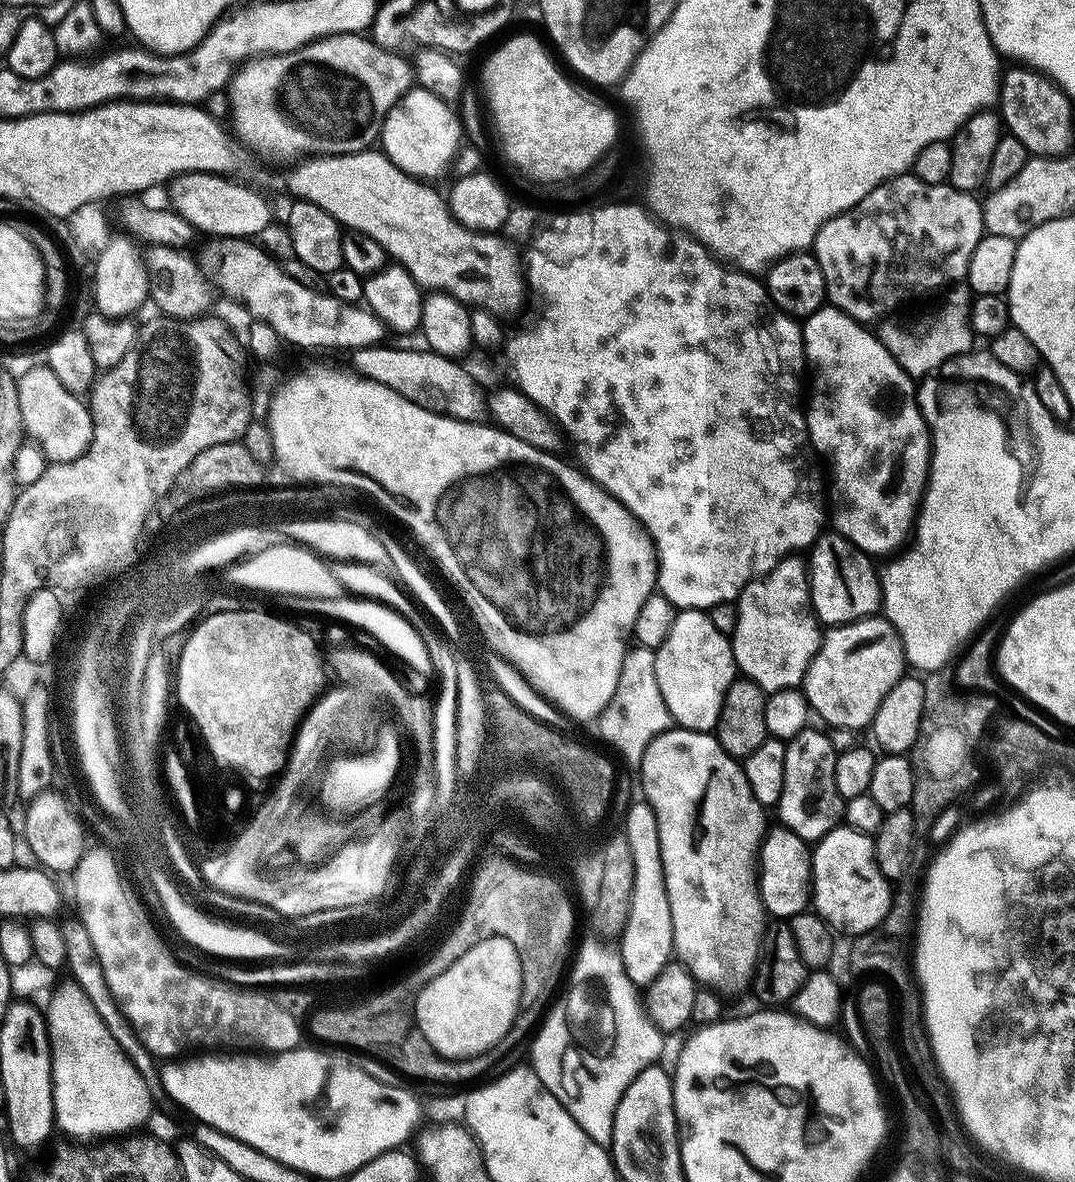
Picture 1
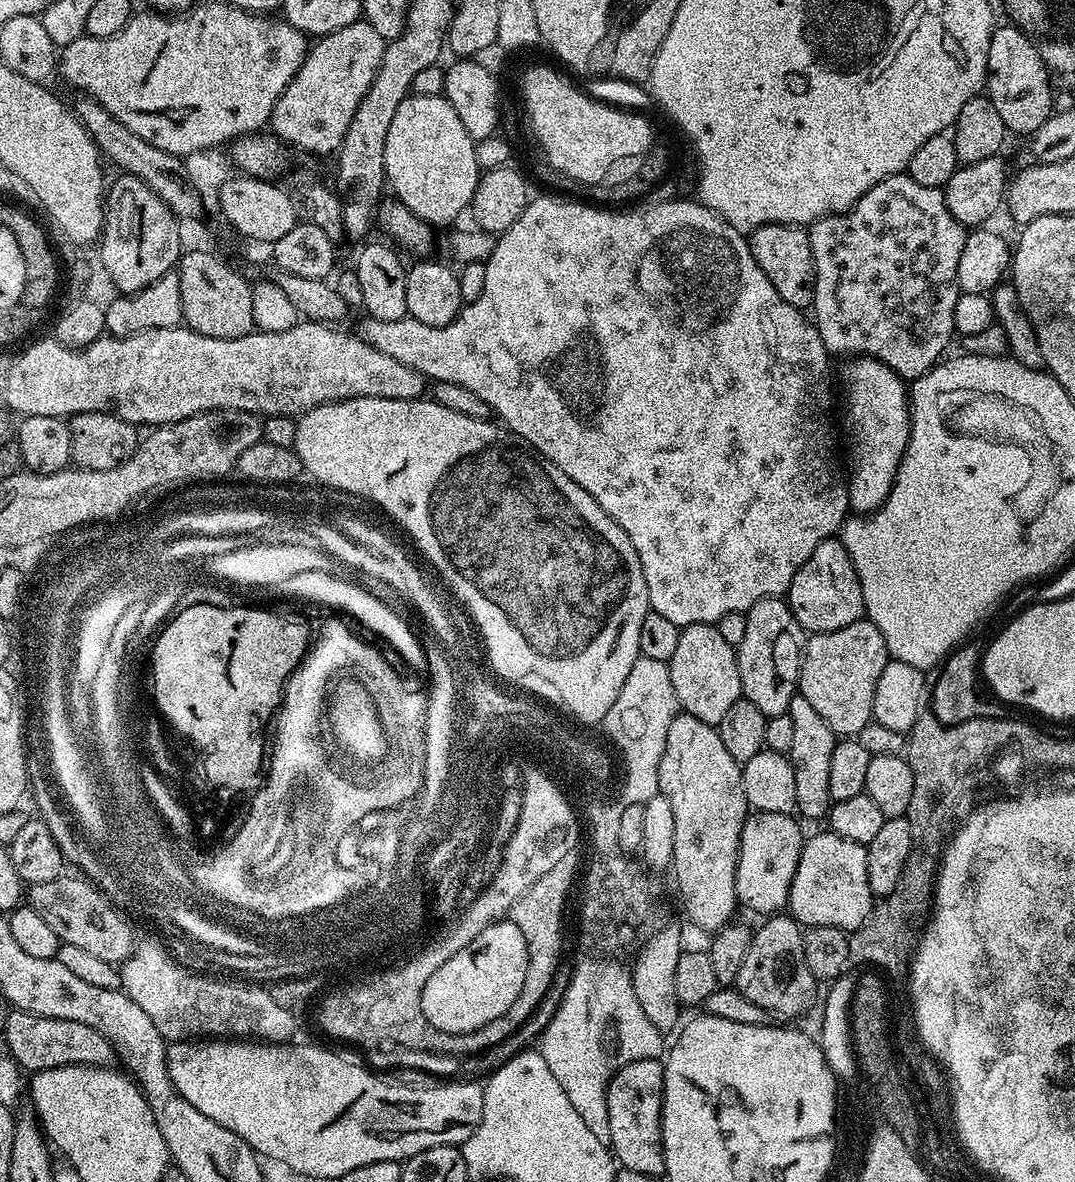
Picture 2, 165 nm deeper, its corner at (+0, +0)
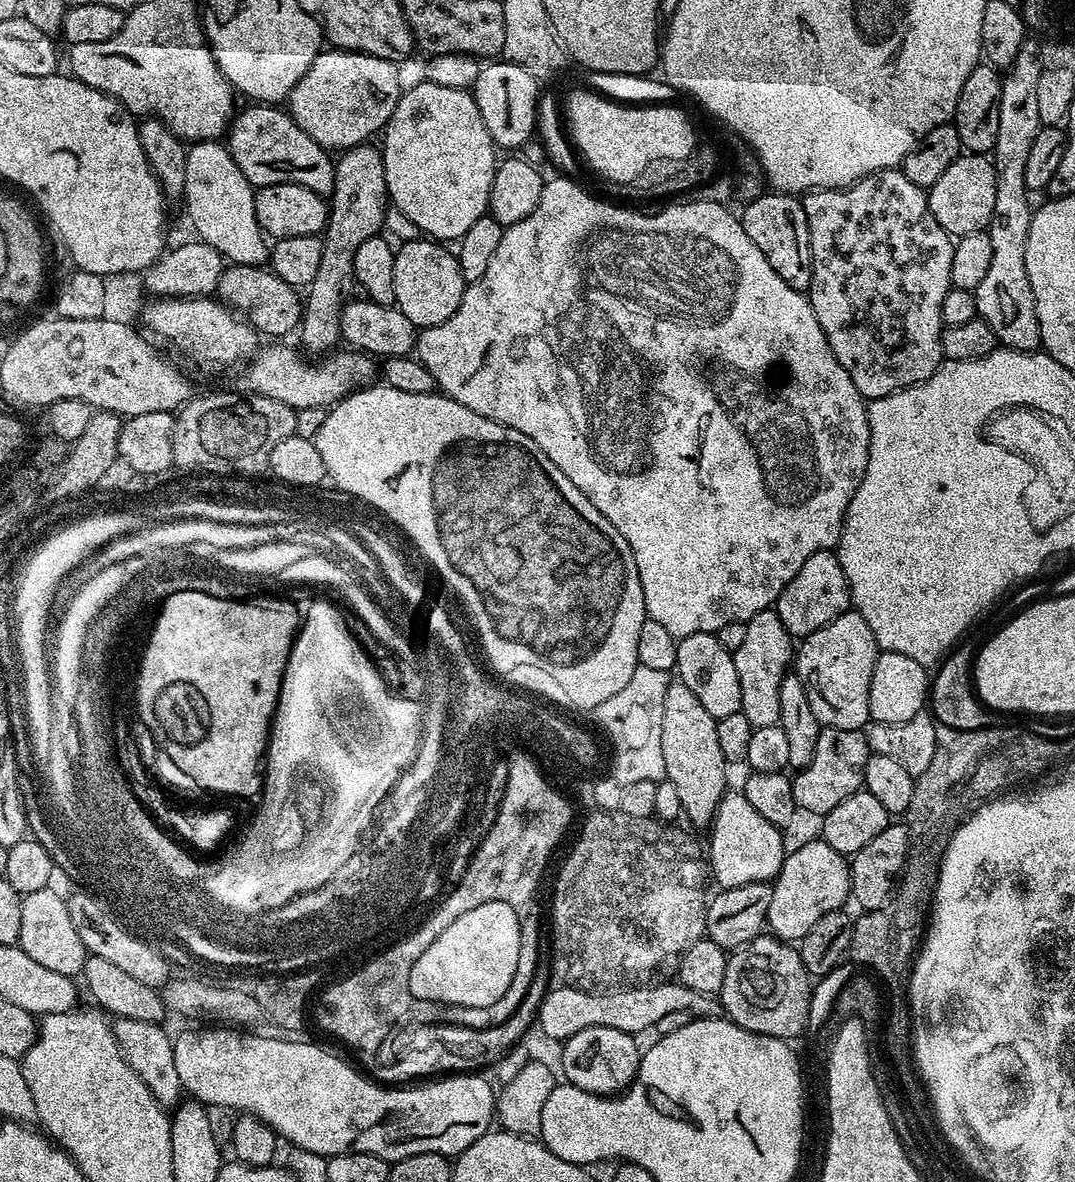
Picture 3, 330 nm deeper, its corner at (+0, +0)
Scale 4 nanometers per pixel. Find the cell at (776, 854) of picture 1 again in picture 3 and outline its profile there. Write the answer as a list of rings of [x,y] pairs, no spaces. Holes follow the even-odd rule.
[[[725,791],[712,816],[710,831],[706,840],[706,864],[710,876],[717,880],[720,888],[746,886],[750,882],[772,882],[784,865],[786,847],[784,848],[785,833],[776,828],[750,802],[746,802],[743,791]]]

